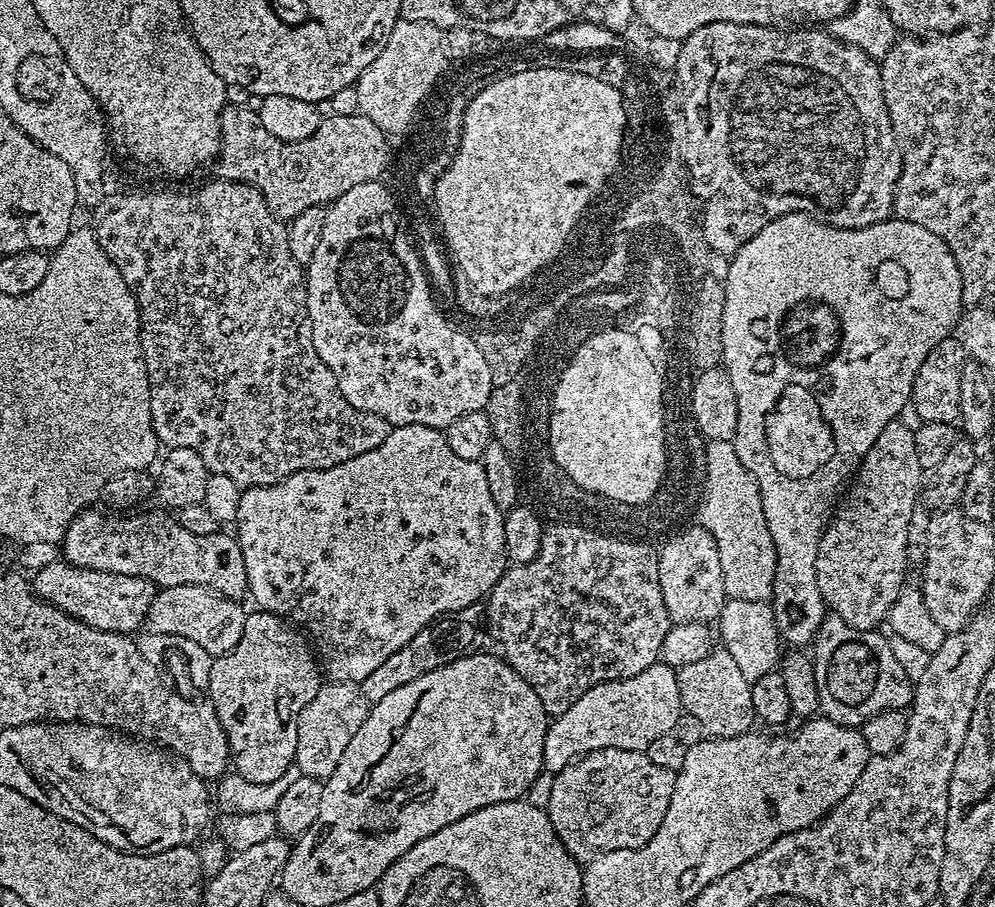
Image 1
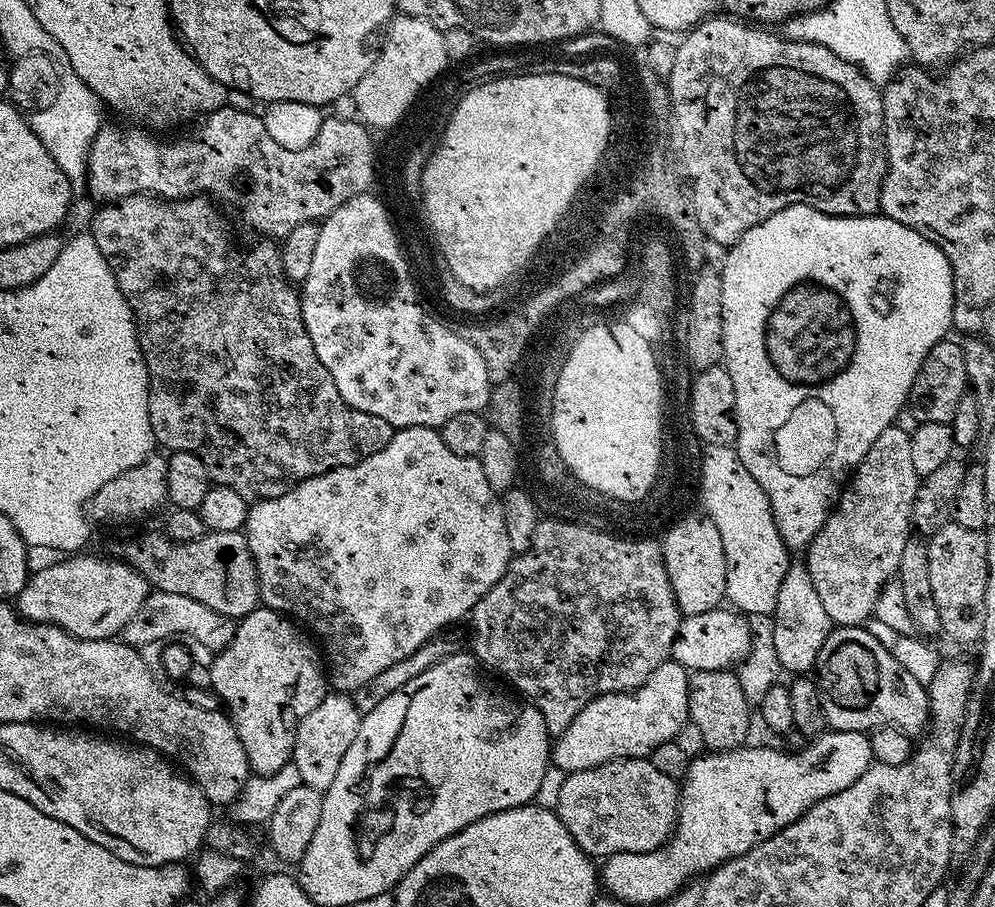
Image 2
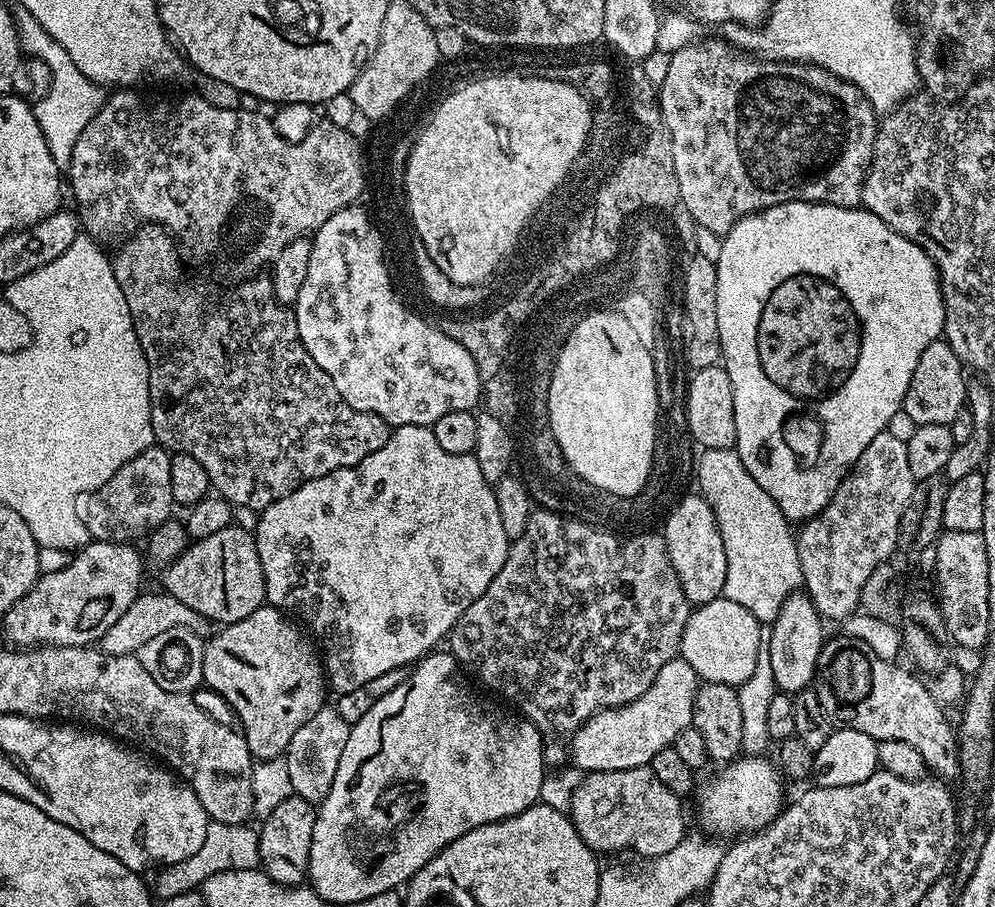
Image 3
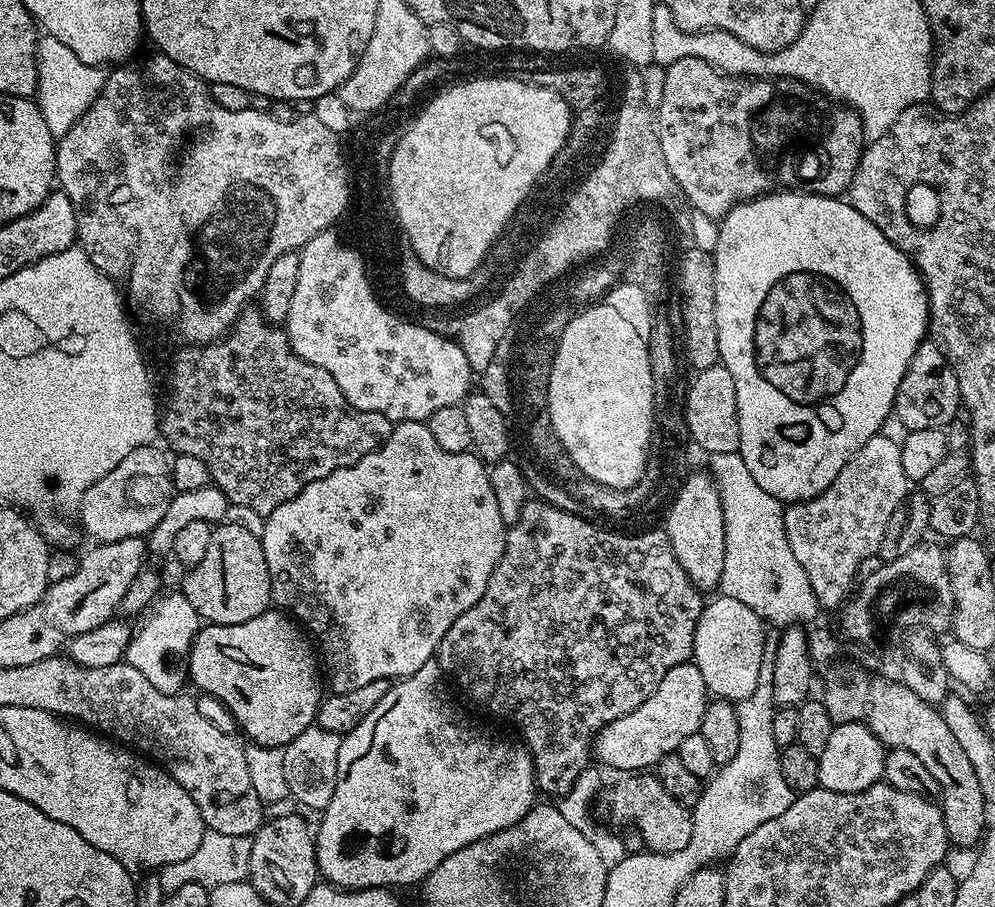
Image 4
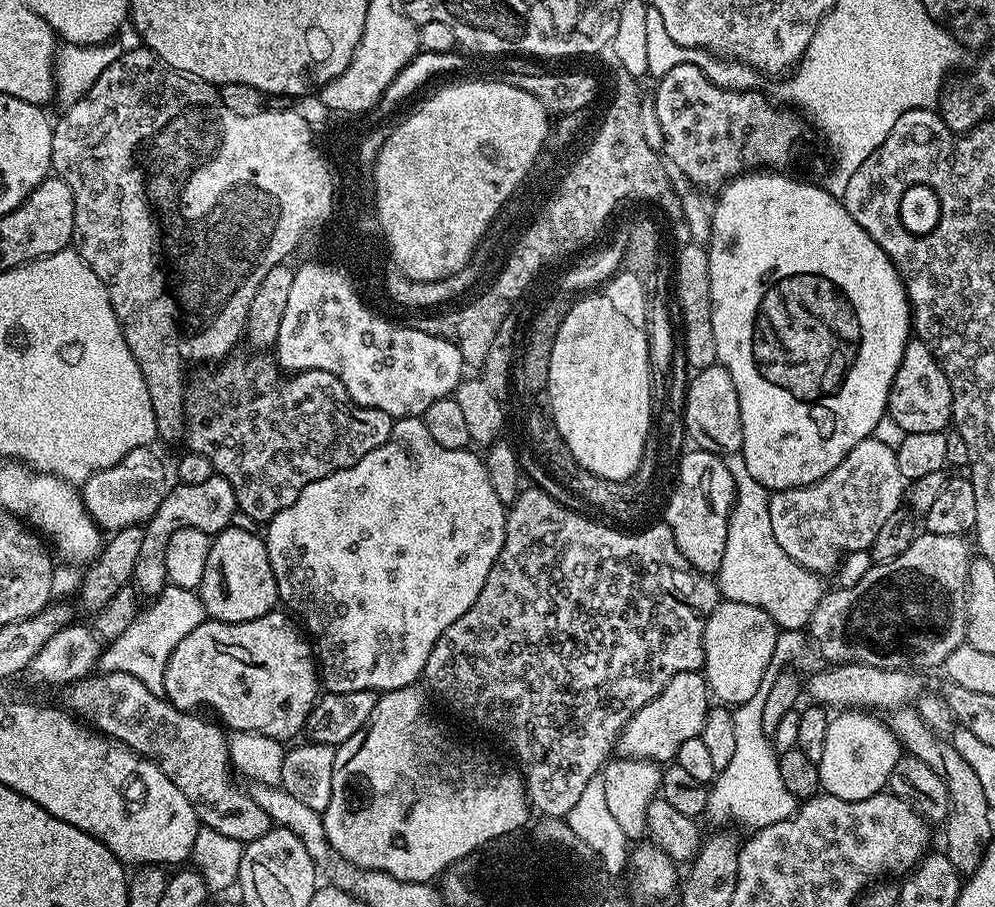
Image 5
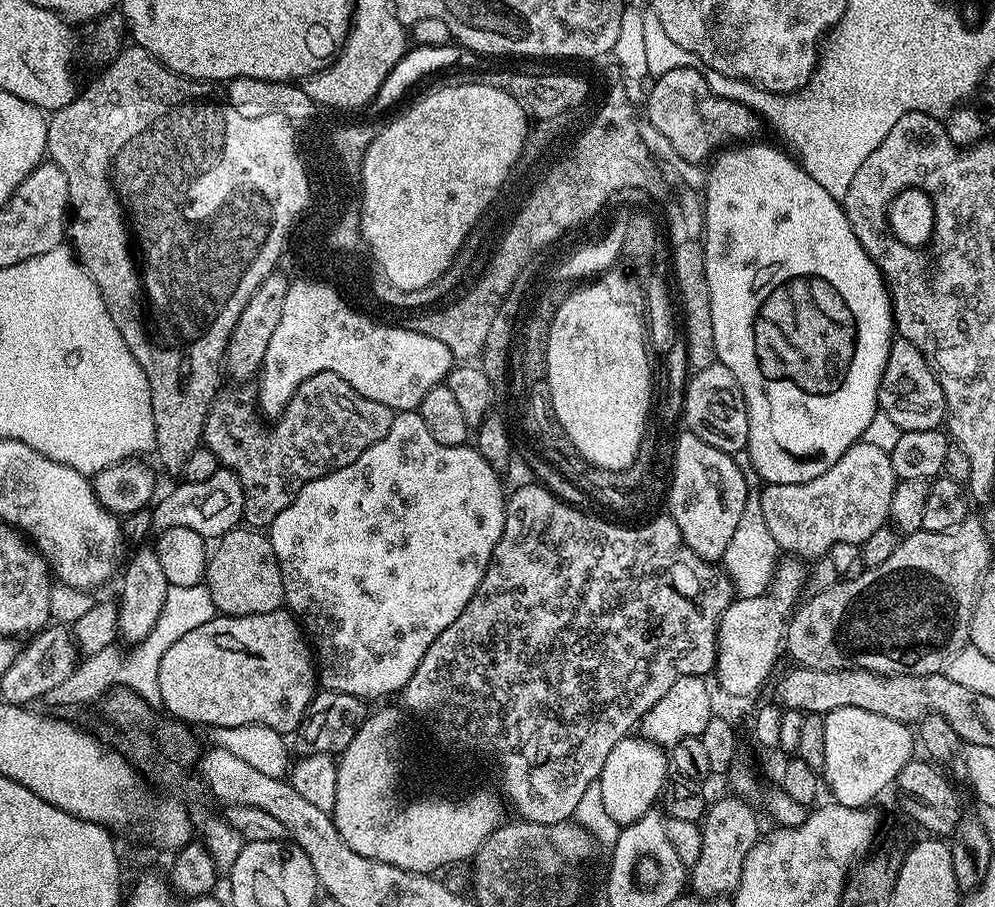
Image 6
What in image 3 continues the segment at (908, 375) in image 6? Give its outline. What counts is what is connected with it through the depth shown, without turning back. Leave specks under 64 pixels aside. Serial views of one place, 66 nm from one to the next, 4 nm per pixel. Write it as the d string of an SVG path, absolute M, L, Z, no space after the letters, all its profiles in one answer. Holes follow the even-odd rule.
M941 338L930 342L914 366L914 378L906 390L903 410L910 414L917 426L922 424L951 425L958 414L965 411L968 398L968 380L964 363L954 354L948 341ZM965 375L965 376L964 376Z

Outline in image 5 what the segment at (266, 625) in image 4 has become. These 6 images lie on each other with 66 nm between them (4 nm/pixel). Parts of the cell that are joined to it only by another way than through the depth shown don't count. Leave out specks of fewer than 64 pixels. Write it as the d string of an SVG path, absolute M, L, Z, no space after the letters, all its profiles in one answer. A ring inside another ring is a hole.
M273 610L262 618L237 624L208 618L186 634L166 662L163 695L175 708L184 712L213 708L220 715L219 723L233 733L256 732L266 738L288 742L291 736L305 731L308 715L318 699L316 684L318 688L318 664L309 637L291 615Z

